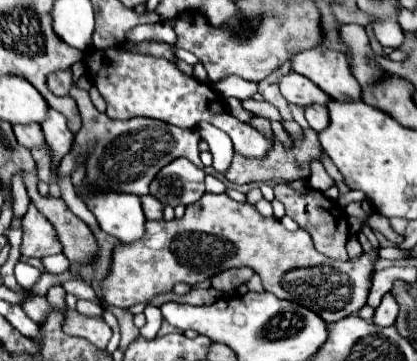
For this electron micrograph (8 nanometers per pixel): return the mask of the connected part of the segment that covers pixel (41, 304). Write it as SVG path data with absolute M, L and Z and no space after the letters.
M39 295L39 297L27 297L21 307L29 315L29 319L33 319L37 325L43 325L43 321L47 319L47 315L51 311L49 301L43 295Z

